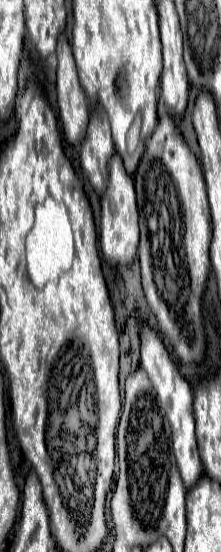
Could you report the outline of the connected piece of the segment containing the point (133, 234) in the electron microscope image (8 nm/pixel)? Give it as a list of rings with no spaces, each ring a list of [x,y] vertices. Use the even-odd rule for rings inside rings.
[[[118,153],[110,159],[110,183],[102,195],[102,223],[100,223],[100,249],[106,263],[114,267],[128,267],[138,249],[138,205],[134,193],[134,181],[126,173]]]

